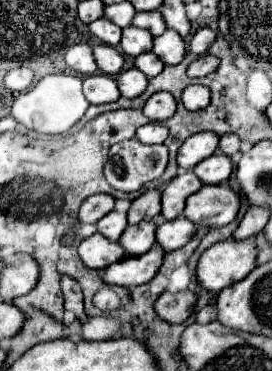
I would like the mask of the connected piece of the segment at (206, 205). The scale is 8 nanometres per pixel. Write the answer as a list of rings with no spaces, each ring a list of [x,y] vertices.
[[[225,184],[203,186],[187,198],[183,218],[197,226],[221,228],[235,220],[239,212],[239,194]]]

